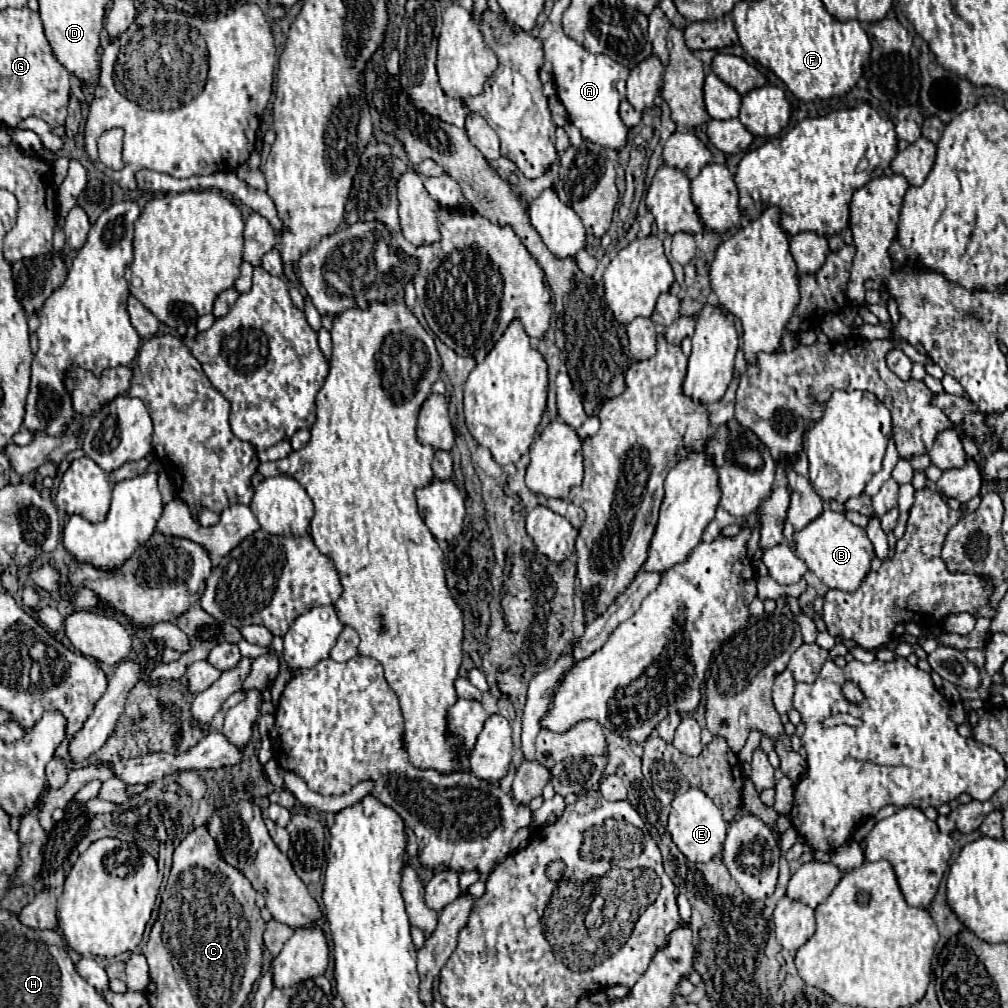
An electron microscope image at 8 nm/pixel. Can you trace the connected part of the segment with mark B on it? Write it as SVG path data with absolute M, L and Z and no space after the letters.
M825 505L823 513L811 521L805 529L793 533L795 541L795 553L809 571L813 571L829 589L839 589L839 591L855 591L863 577L867 575L871 567L871 559L875 555L873 545L869 543L869 537L865 535L865 529L853 525L843 513L835 513Z

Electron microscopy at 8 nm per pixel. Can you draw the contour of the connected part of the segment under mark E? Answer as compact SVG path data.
M689 789L681 795L677 795L671 801L671 813L669 813L669 825L667 831L671 833L673 843L679 847L679 851L695 863L707 863L715 855L721 853L727 823L721 817L719 807L701 791L701 789Z

